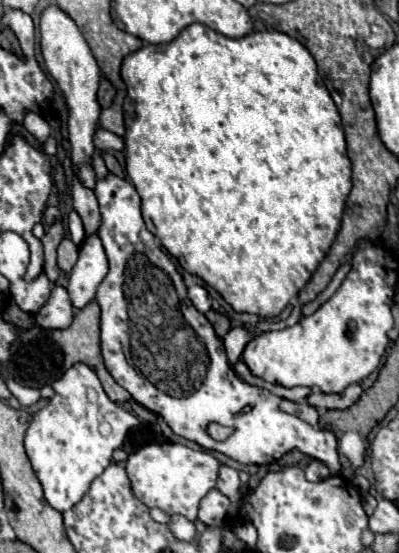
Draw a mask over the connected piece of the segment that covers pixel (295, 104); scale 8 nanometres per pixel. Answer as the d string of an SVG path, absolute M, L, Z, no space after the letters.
M191 24L167 46L143 46L129 54L123 60L121 76L127 84L125 108L129 106L125 110L125 122L129 120L125 132L125 170L141 196L147 228L161 240L169 254L177 258L183 270L199 276L207 286L215 288L235 312L249 312L261 318L279 316L287 308L289 300L311 280L319 262L329 252L341 226L345 200L351 190L351 162L347 156L341 118L329 90L317 74L317 64L311 52L283 32L251 32L243 38L227 38L205 24Z

